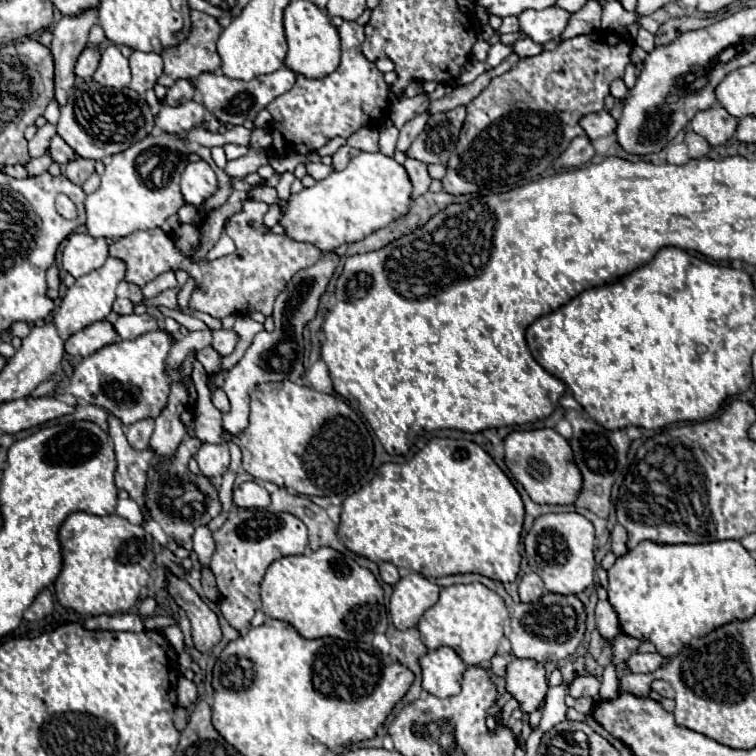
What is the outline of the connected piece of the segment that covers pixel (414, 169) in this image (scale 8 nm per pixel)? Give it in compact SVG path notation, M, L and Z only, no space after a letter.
M407 157L403 165L405 165L405 169L411 177L411 183L413 183L413 199L417 199L421 193L427 193L431 181L433 181L427 171L427 165L419 163L417 159L411 159L411 157Z

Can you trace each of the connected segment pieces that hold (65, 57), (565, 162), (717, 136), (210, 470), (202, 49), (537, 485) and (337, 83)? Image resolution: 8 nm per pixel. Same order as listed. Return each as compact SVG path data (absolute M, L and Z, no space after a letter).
M83 11L83 15L65 15L53 29L51 53L55 57L55 99L59 105L67 103L67 91L75 81L75 61L87 47L89 29L97 23L97 11Z
M581 135L571 141L567 151L555 161L555 167L579 167L579 165L585 165L587 161L591 161L593 155L595 155L595 149L593 149L591 141L585 135Z
M713 105L705 111L699 111L689 127L699 133L701 137L705 137L709 141L709 145L723 145L727 143L733 135L735 135L735 129L737 129L737 119L733 115L729 115L721 105Z
M203 443L195 455L199 469L205 477L211 479L219 479L227 467L229 467L229 449L227 445L211 445L211 443Z
M191 11L191 31L189 35L175 47L167 47L161 51L161 57L163 57L163 63L165 63L165 69L163 69L163 75L159 77L157 83L165 85L165 87L171 87L175 85L177 79L189 79L189 81L195 81L201 73L205 71L219 71L221 69L221 59L219 59L219 53L215 49L215 43L221 35L221 25L215 17L207 15L207 13L201 13L201 11Z
M555 429L513 431L503 439L503 447L505 447L507 469L525 487L525 491L535 503L547 503L547 505L575 503L583 479L579 469L575 467L567 439L561 437Z
M343 21L339 27L341 37L341 63L339 67L321 79L307 79L297 75L291 91L275 97L267 111L273 117L271 125L271 151L283 155L293 151L297 155L309 155L321 149L333 137L351 137L361 127L381 125L389 117L389 85L375 63L367 61L361 43L365 39L363 25L357 21Z

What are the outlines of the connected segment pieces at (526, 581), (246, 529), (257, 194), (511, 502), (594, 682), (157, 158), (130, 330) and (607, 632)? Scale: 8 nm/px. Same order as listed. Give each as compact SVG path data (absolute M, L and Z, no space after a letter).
M525 573L525 575L521 577L519 597L521 597L523 603L535 601L535 599L539 599L543 593L545 593L545 587L543 587L543 581L539 579L537 573Z
M241 509L227 517L221 529L213 533L215 553L211 571L217 579L219 609L233 629L249 627L255 611L261 607L259 583L267 567L287 555L303 555L307 549L307 527L291 513L269 513L267 509Z
M259 187L259 189L253 189L249 191L249 197L251 199L257 199L257 201L265 201L269 205L277 203L277 191L273 187Z
M433 437L411 461L383 463L371 483L343 501L339 539L343 545L371 561L389 561L399 569L411 569L425 577L455 573L479 573L509 583L519 573L519 543L523 529L523 501L509 477L473 441Z
M581 675L581 677L577 677L577 679L573 681L569 695L577 699L577 697L585 697L587 693L591 693L591 697L595 697L595 695L599 693L599 687L601 687L601 683L599 683L597 677Z
M177 133L157 137L149 135L143 141L131 145L127 151L115 153L105 165L99 189L89 193L85 199L87 235L119 239L131 235L133 231L161 227L165 219L177 213L183 205L179 177L187 165L187 155L189 149L185 139Z
M137 313L119 315L113 325L115 325L115 331L117 331L117 335L121 339L135 339L135 337L139 337L143 333L161 329L159 321L155 317L151 317L149 313L143 313L143 315L137 315Z
M599 601L595 607L595 623L597 629L601 633L601 637L607 641L611 639L615 633L619 633L619 619L615 609L611 607L609 601Z

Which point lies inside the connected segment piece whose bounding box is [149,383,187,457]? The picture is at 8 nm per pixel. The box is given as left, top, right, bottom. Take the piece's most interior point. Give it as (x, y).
(169, 431)

